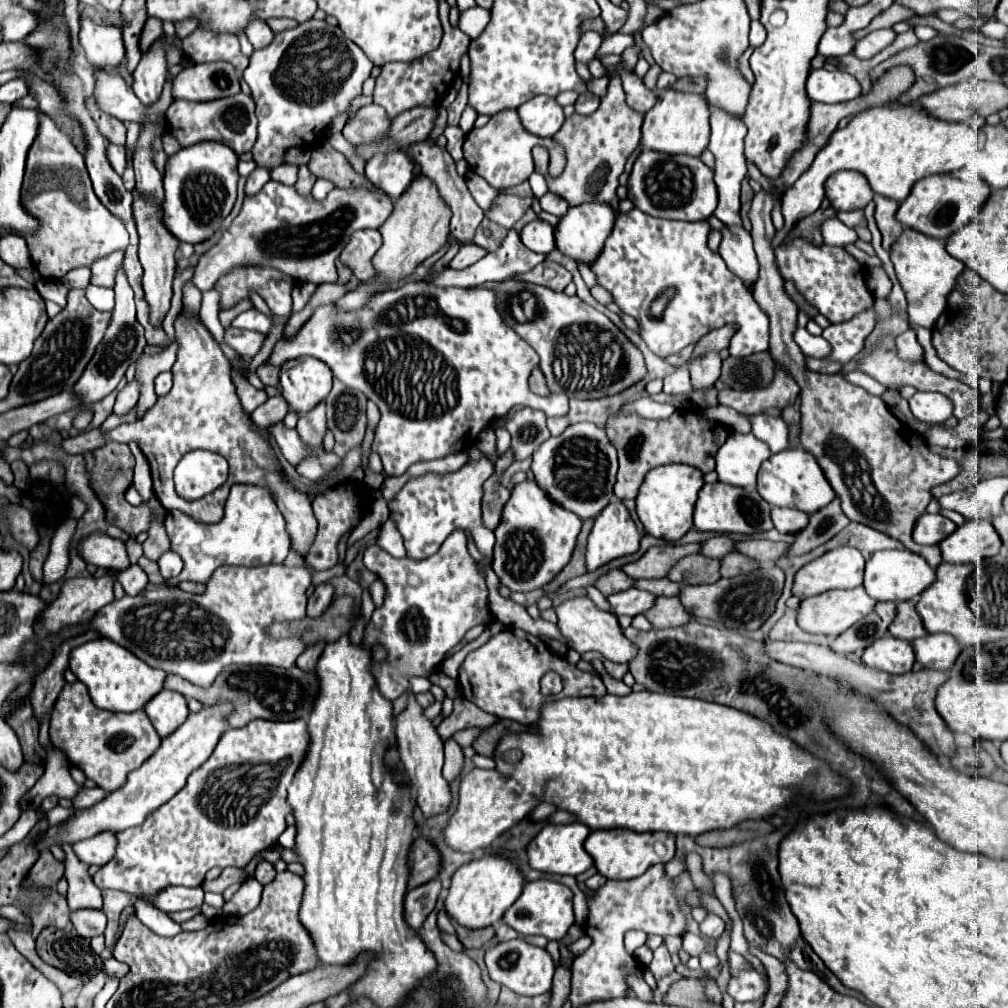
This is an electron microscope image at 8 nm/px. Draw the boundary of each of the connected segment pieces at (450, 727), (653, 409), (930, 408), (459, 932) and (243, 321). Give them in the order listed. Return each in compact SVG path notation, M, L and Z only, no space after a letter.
M456 698L454 700L454 710L450 716L446 716L440 726L438 726L438 734L442 736L442 740L448 740L454 732L464 730L464 728L486 728L490 724L496 722L496 716L486 714L484 710L476 708L476 704L468 702L466 698Z
M642 396L636 402L624 404L620 412L626 412L626 414L636 412L636 414L642 414L644 418L656 418L656 420L660 420L660 418L672 416L676 412L676 406L674 404L668 404L668 402L666 404L658 404L658 402L650 400L650 398L646 398L646 396Z
M916 392L908 404L912 416L926 424L942 424L952 416L952 402L944 394Z
M452 922L456 928L456 936L462 942L464 948L482 948L488 940L494 938L494 928L482 928L482 930L468 930L460 928L456 922Z
M248 310L248 312L242 312L240 316L234 318L232 322L234 328L246 328L246 330L256 330L256 332L262 332L262 334L270 334L270 330L276 326L274 318L272 316L266 316L258 310Z

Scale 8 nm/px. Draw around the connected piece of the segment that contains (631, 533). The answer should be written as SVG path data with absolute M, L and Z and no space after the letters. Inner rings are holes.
M612 498L610 504L596 516L594 528L588 536L586 568L596 570L598 566L634 554L640 546L640 532L628 512L628 508Z

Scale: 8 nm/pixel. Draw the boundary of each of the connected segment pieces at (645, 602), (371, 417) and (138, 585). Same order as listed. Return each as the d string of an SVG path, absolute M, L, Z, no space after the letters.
M628 588L624 592L616 592L606 596L608 604L610 604L610 612L616 616L636 616L642 614L644 610L648 610L656 596L644 590L636 590L636 588Z
M368 401L366 408L367 426L375 431L380 419L380 411L376 404Z
M134 564L128 570L122 570L122 572L114 574L114 582L120 582L128 596L136 596L138 592L142 592L146 588L148 576L138 564Z

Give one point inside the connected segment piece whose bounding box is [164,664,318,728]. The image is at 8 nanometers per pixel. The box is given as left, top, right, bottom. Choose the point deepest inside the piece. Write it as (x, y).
(290, 694)

